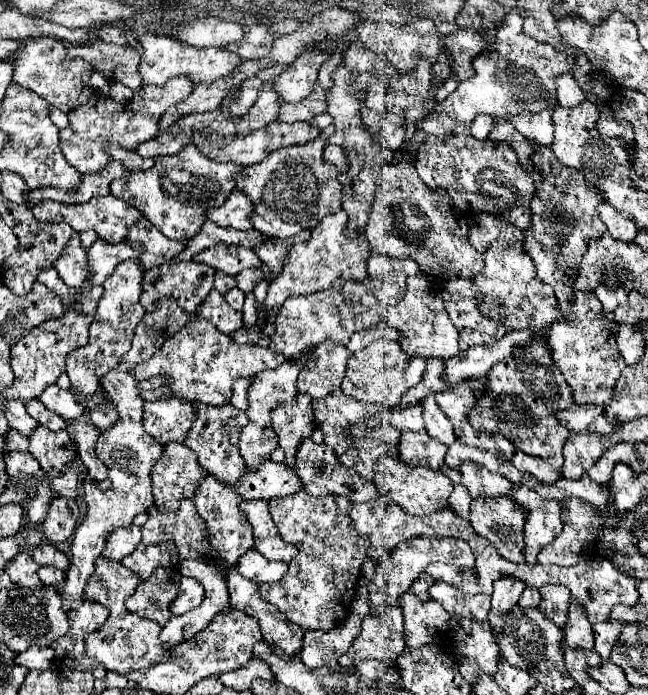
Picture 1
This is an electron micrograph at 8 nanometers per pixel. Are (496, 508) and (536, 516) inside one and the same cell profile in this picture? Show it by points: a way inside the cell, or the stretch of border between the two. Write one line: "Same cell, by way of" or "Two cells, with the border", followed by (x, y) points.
Two cells, with the border (512, 497), (515, 501), (517, 501), (519, 505), (521, 505), (521, 507), (524, 507), (526, 511), (526, 521), (524, 526), (526, 564)

